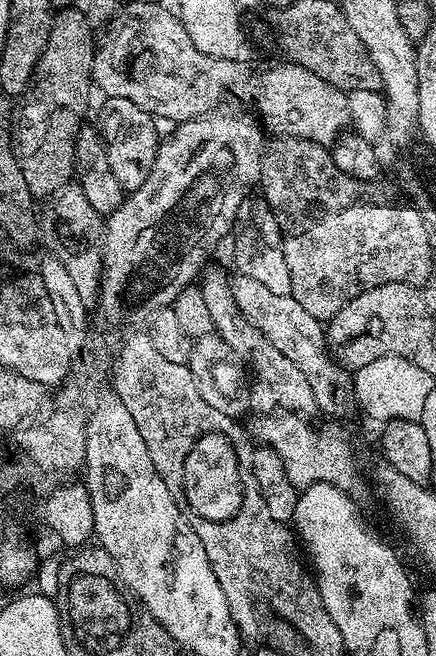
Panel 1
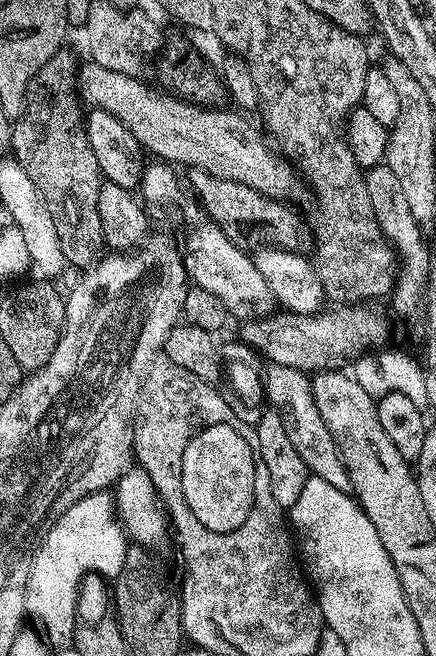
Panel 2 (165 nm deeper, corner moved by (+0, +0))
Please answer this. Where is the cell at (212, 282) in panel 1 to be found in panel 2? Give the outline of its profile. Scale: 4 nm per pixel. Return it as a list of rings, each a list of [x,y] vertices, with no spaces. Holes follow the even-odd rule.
[[[275,366],[269,367],[269,372],[266,372],[266,380],[268,376],[268,382],[264,388],[265,392],[268,394],[268,400],[273,409],[280,413],[280,417],[282,418],[282,426],[286,426],[286,434],[290,438],[291,444],[294,446],[294,450],[298,450],[298,455],[302,457],[302,462],[306,462],[306,466],[308,467],[309,473],[313,476],[317,476],[318,478],[322,478],[322,482],[330,482],[330,486],[334,486],[334,490],[342,490],[343,492],[349,491],[348,486],[348,475],[346,474],[346,466],[342,466],[342,458],[338,454],[338,446],[334,446],[334,438],[330,438],[330,430],[326,430],[326,422],[322,422],[322,414],[318,414],[318,406],[314,402],[314,398],[312,397],[312,384],[309,380],[309,377],[305,375],[303,372],[299,372],[296,368],[277,368]]]

